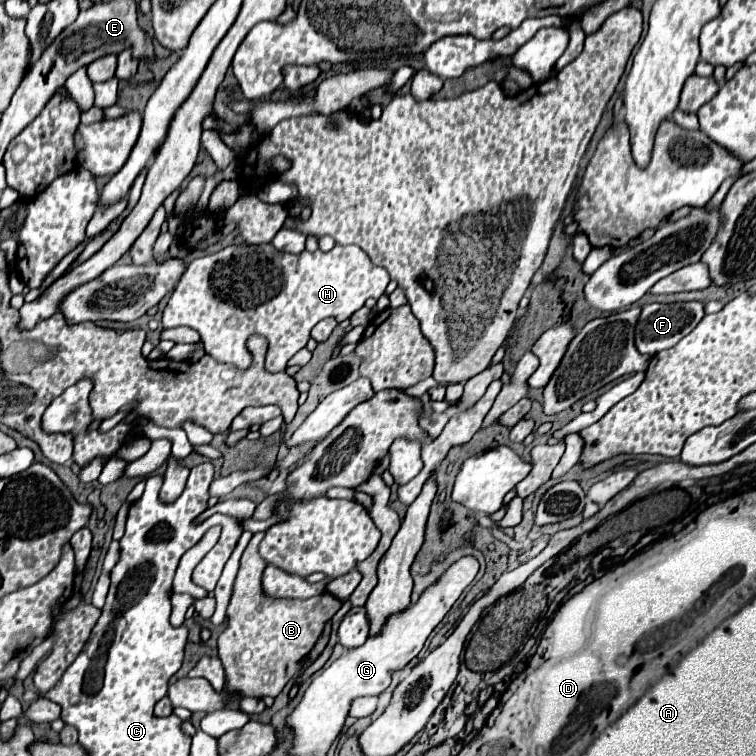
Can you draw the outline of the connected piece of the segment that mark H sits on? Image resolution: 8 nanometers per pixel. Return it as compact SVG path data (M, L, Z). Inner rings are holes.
M228 246L220 252L202 254L196 258L180 278L172 298L168 300L162 324L164 328L188 326L194 328L204 344L206 354L220 362L230 362L236 368L246 370L250 364L246 352L246 340L252 334L266 336L270 342L266 354L266 370L282 372L286 370L286 362L308 344L310 330L324 318L336 318L336 322L348 320L356 310L364 306L368 298L380 298L390 282L390 276L384 268L370 262L368 254L362 252L360 246L334 246L330 252L316 250L314 254L304 250L302 254L286 254L276 252L274 256L266 256L262 250L254 246Z

